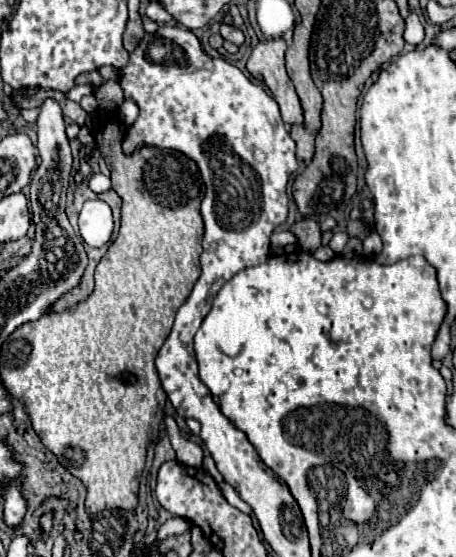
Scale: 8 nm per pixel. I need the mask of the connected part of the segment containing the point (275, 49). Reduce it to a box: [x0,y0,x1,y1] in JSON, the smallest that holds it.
[247,37,303,125]

